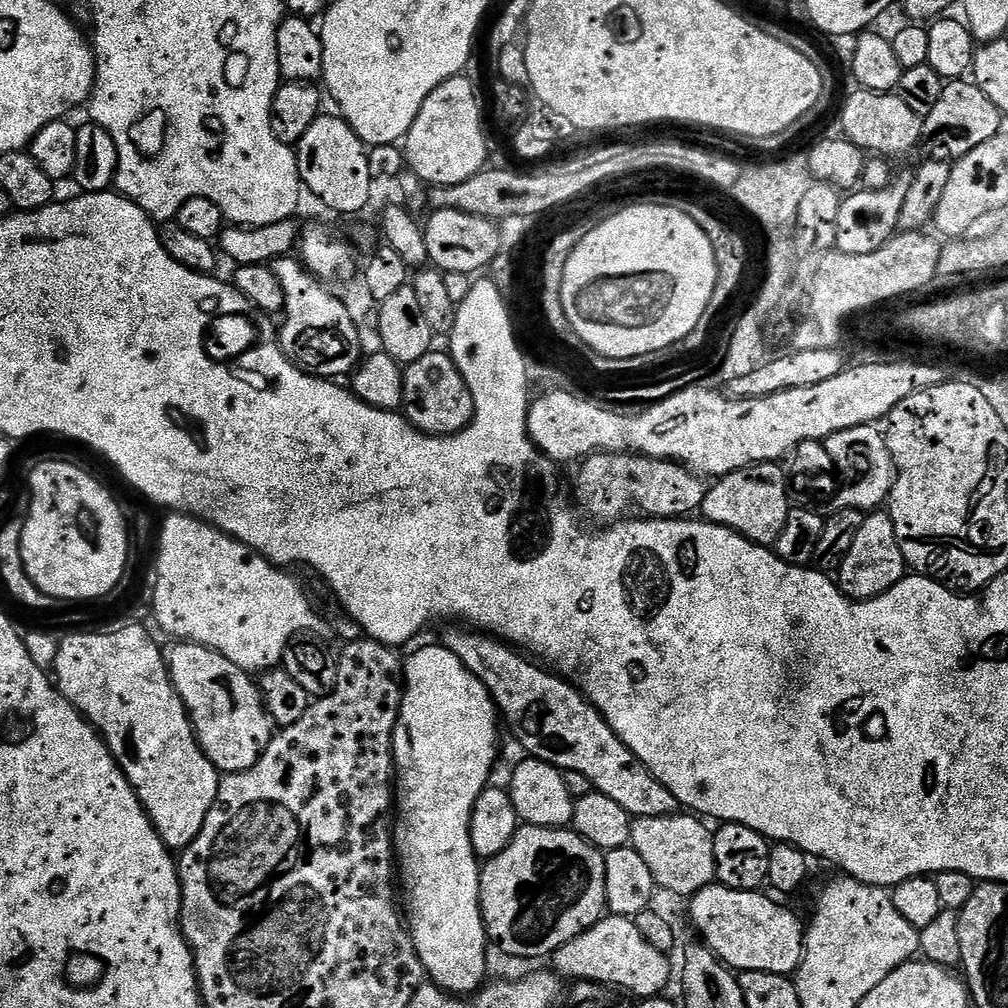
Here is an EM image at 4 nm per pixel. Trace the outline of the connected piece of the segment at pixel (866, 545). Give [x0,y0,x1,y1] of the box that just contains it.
[838,510,906,602]

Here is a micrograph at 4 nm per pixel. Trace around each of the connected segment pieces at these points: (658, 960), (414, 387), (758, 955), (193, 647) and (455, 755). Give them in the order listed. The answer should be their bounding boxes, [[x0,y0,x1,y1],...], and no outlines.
[[550,914,672,998],[403,350,476,436],[691,882,805,977],[166,642,274,773],[392,643,500,998]]

